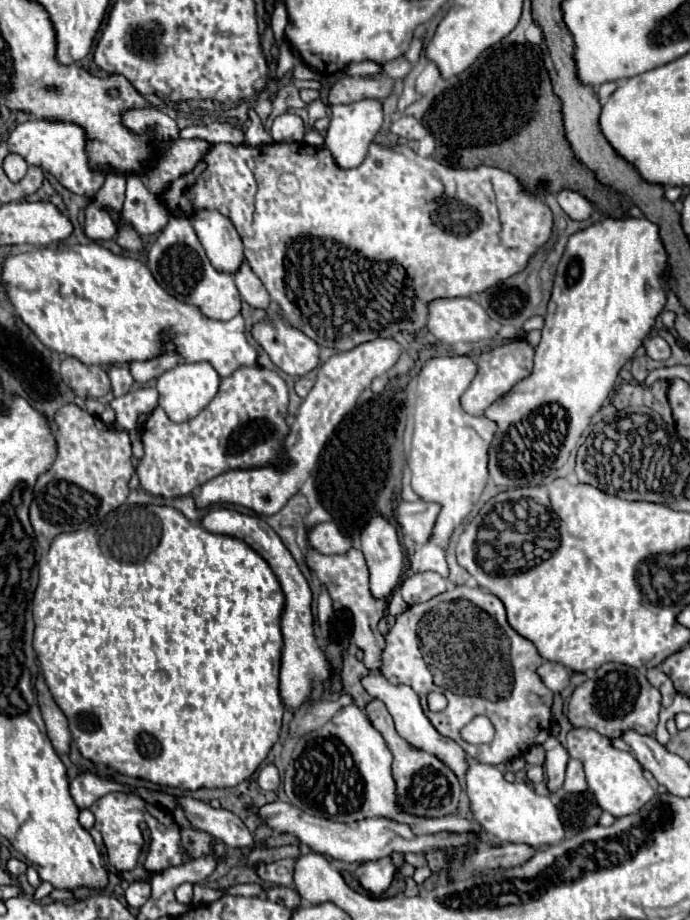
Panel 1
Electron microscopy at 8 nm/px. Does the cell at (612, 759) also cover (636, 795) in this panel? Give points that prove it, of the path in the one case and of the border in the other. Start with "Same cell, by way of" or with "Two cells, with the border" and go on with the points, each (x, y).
Same cell, by way of (619, 777)

